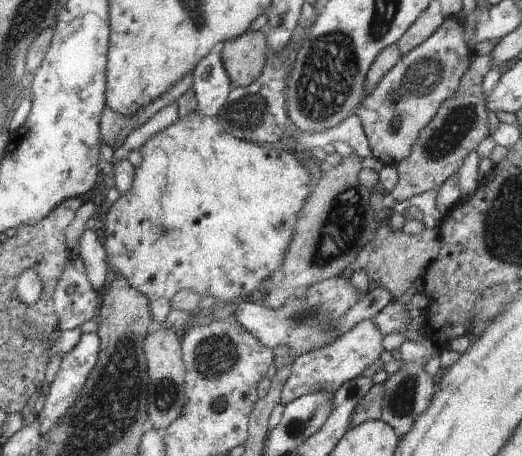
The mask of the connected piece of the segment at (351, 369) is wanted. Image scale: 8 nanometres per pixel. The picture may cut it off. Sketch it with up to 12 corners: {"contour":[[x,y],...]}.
{"contour":[[360,321],[334,343],[297,357],[282,389],[289,405],[336,393],[385,351],[382,331]]}

